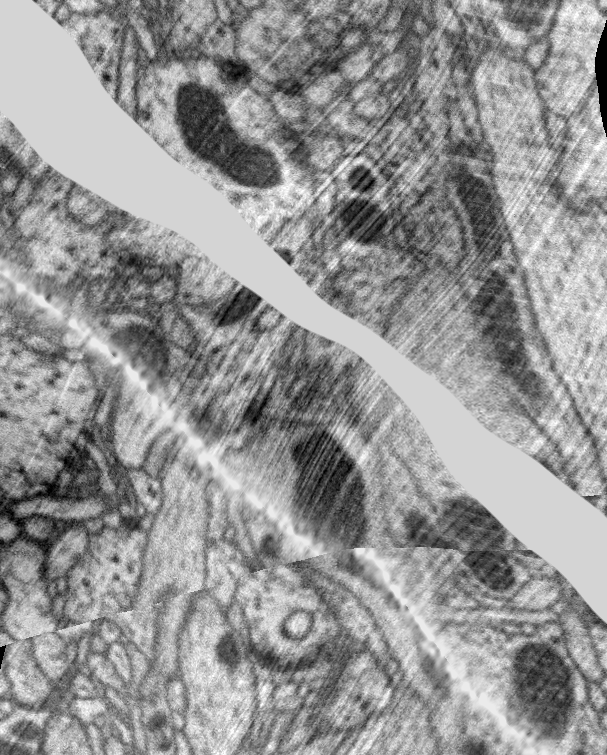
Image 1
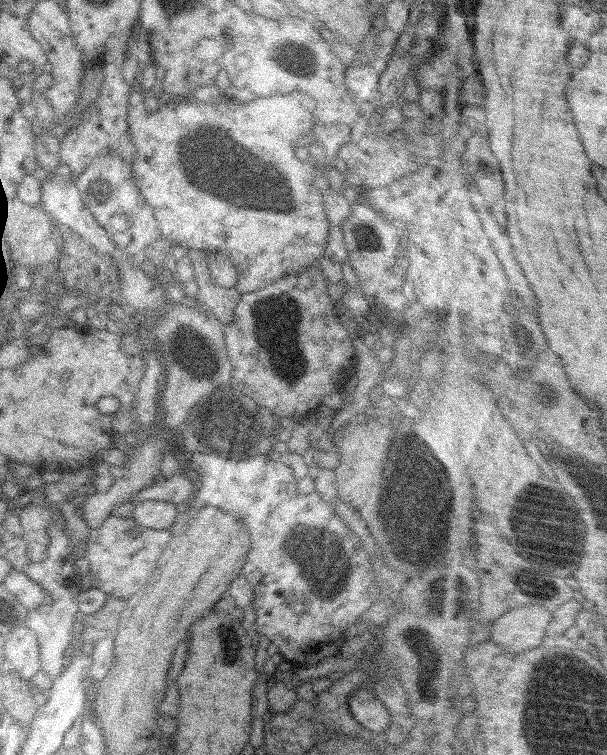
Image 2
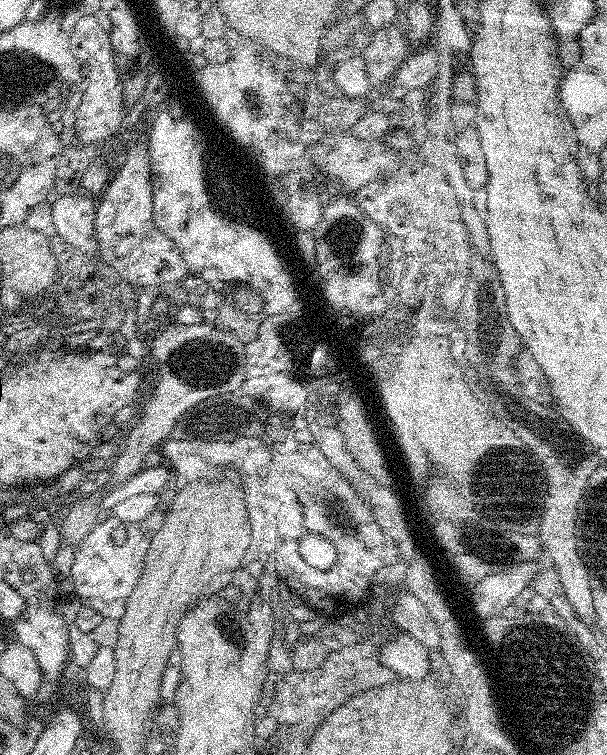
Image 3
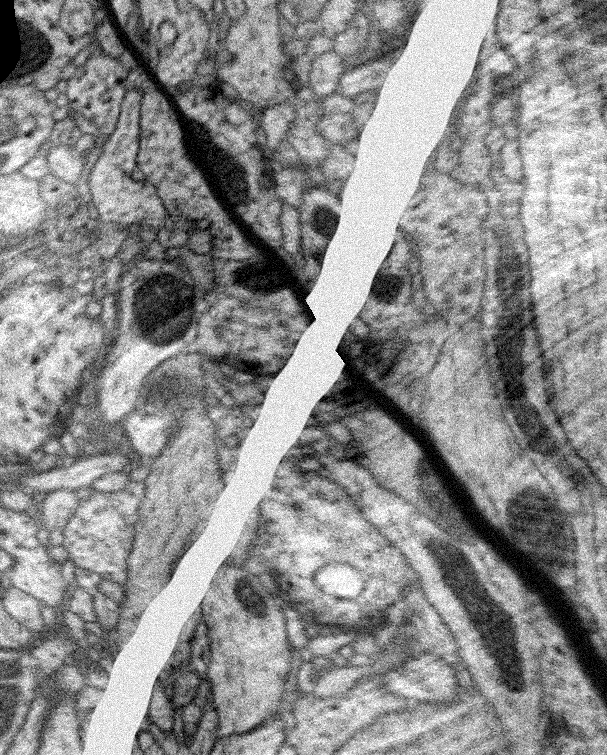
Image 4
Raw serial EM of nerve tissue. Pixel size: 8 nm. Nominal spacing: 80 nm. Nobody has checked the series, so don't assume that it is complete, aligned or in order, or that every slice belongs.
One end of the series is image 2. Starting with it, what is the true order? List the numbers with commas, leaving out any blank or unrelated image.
2, 3, 4, 1

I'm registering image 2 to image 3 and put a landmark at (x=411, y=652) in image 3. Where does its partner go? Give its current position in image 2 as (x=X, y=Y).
(x=365, y=699)

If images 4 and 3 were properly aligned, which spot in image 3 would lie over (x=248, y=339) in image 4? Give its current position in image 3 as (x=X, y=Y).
(x=289, y=386)

